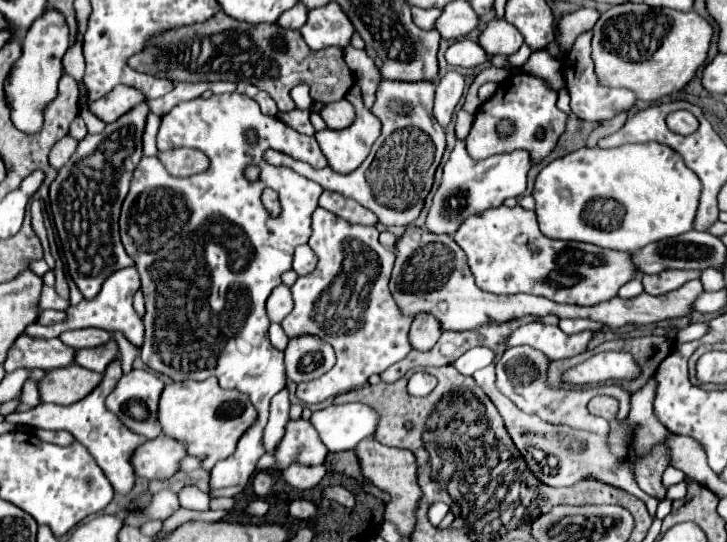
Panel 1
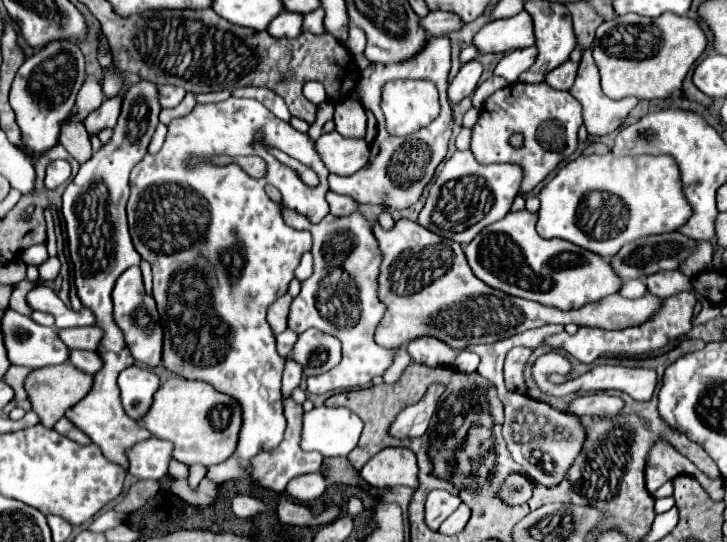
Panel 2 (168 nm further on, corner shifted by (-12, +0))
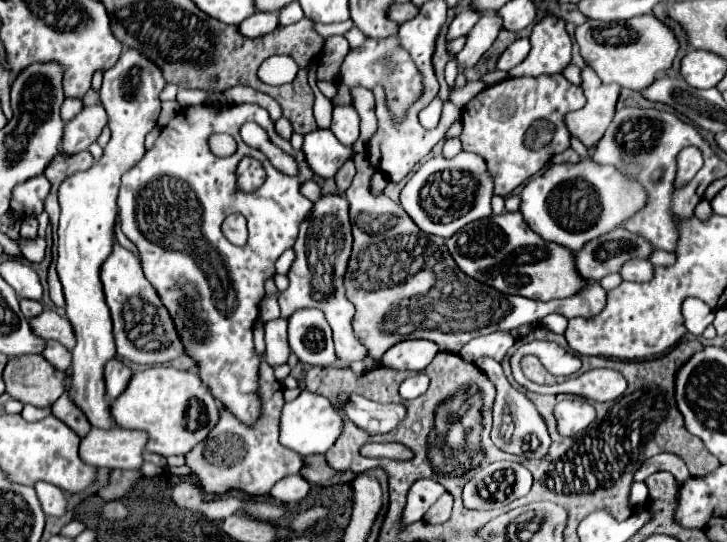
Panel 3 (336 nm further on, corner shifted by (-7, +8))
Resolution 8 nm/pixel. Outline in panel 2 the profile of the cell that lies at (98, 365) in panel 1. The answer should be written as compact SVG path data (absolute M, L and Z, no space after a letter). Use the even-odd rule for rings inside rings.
M70 350L70 358L68 362L72 366L76 366L78 370L86 372L86 374L94 374L102 368L102 360L96 352L86 352L86 350Z

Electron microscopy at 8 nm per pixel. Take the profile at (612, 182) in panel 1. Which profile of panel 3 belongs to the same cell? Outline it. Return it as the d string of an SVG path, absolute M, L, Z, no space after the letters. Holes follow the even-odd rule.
M585 158L577 164L553 164L533 176L521 192L519 210L533 232L579 252L587 242L619 228L633 214L643 210L647 198L647 190L635 178L623 176L623 172L611 164L597 164L593 158Z

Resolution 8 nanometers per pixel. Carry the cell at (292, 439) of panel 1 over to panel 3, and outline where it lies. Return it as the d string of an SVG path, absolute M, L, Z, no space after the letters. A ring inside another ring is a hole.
M265 362L261 368L259 384L259 394L263 398L263 416L259 424L245 428L243 424L239 424L239 420L235 420L235 416L231 416L231 412L223 410L219 424L215 426L215 430L211 430L211 436L187 454L187 466L193 470L207 492L221 494L231 488L239 488L247 494L263 496L269 494L275 482L289 474L297 474L303 466L303 456L279 442L279 420L285 406L283 384L275 378L273 368Z

